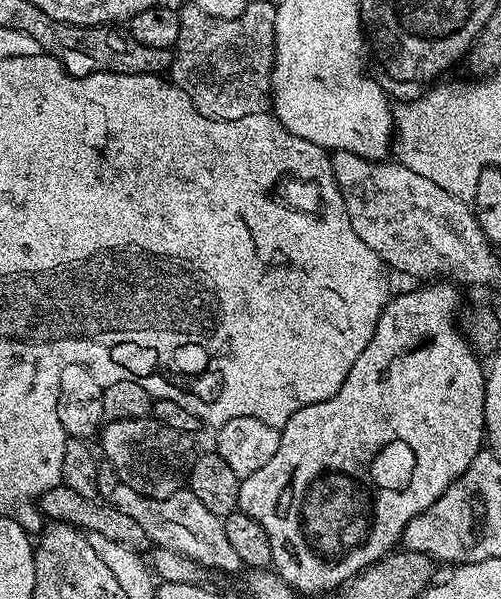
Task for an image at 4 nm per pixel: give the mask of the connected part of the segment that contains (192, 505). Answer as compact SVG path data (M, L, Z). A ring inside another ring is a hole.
M119 484L112 492L110 501L124 515L136 519L140 527L150 536L155 546L153 568L162 581L186 581L194 583L199 580L198 565L206 569L219 569L222 573L239 572L243 568L236 551L228 544L224 536L224 523L221 517L212 515L196 495L192 495L189 488L183 487L177 493L168 495L168 499L152 499L143 493L132 491L132 487Z

